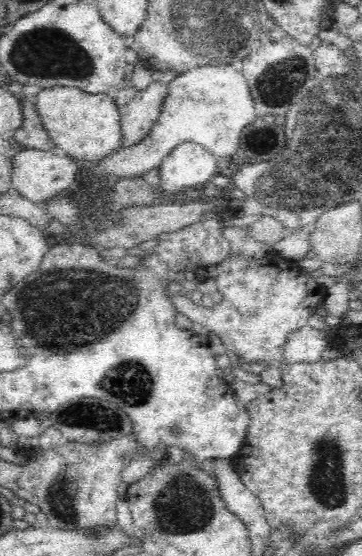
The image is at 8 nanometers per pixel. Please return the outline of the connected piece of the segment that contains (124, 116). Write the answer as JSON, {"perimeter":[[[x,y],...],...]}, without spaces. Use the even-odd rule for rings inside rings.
{"perimeter":[[[153,81],[145,90],[138,92],[120,113],[121,144],[129,148],[139,144],[155,124],[160,104],[166,95],[167,84]]]}

